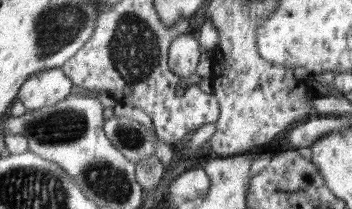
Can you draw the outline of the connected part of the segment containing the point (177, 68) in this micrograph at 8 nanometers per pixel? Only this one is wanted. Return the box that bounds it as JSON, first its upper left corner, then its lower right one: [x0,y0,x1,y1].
[168,32,200,84]

